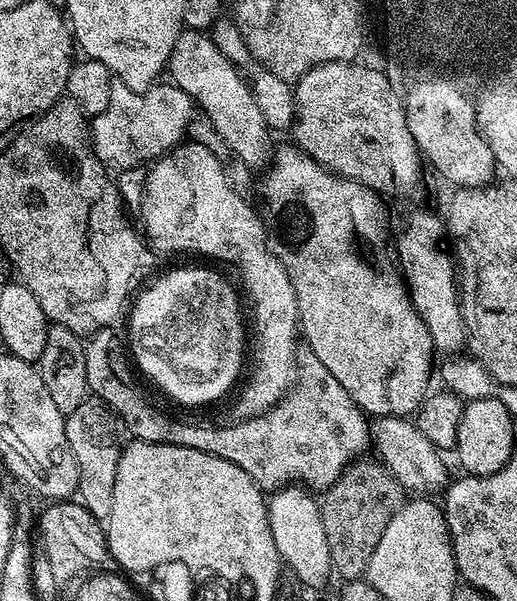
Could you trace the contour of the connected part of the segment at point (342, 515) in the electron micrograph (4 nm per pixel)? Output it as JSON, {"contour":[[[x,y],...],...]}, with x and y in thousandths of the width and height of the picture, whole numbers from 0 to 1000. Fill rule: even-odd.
{"contour":[[[712,765],[683,767],[615,834],[627,903],[638,917],[644,948],[658,952],[665,963],[696,963],[710,955],[716,923],[723,923],[723,910],[731,910],[747,870],[762,864],[785,832],[785,815],[754,782],[733,765]]]}

